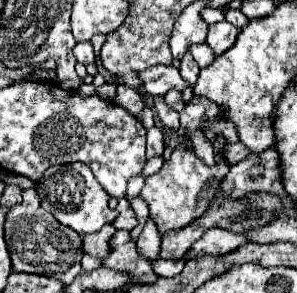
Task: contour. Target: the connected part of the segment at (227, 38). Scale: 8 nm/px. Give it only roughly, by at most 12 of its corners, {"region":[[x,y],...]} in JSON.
{"region":[[228,21],[210,25],[206,43],[214,55],[234,45],[238,31]]}

